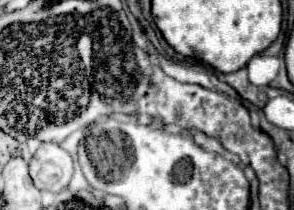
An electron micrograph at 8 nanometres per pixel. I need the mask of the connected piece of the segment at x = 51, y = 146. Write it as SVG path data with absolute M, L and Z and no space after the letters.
M42 143L30 163L30 175L38 189L62 191L72 177L72 157L56 143Z

